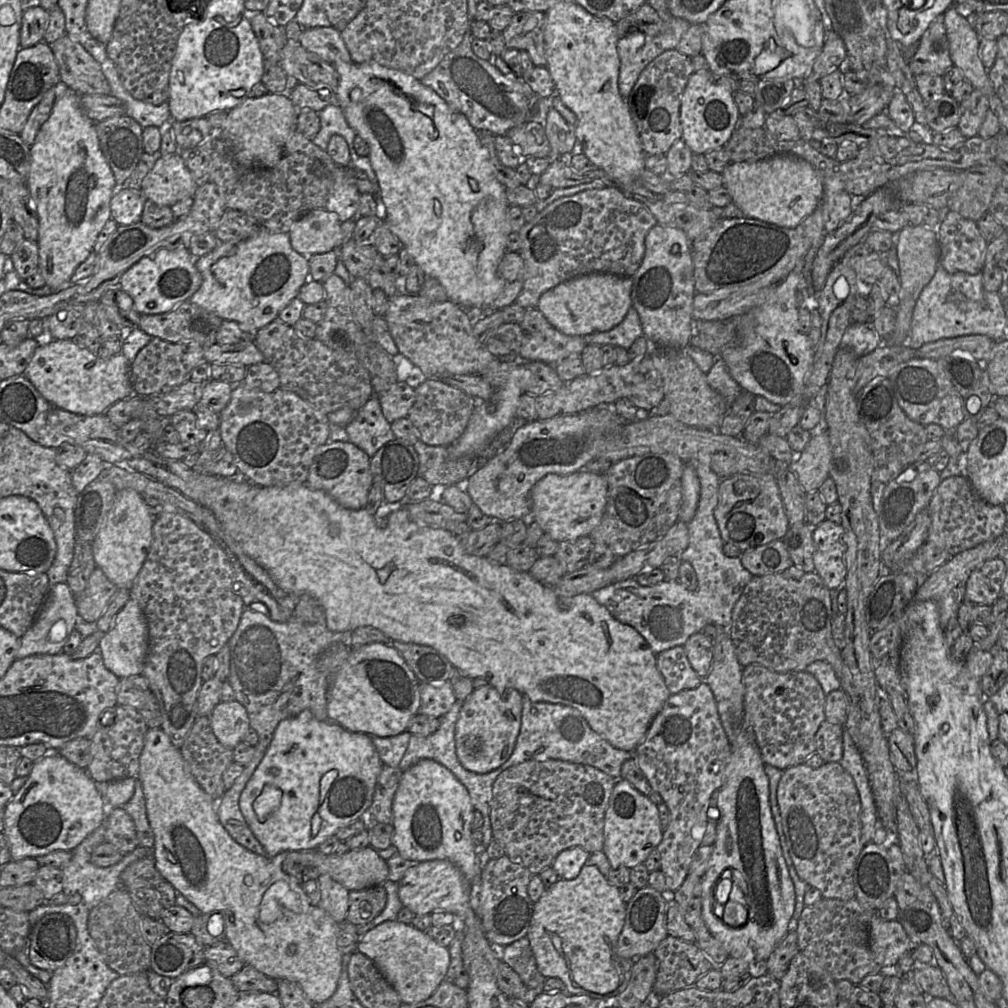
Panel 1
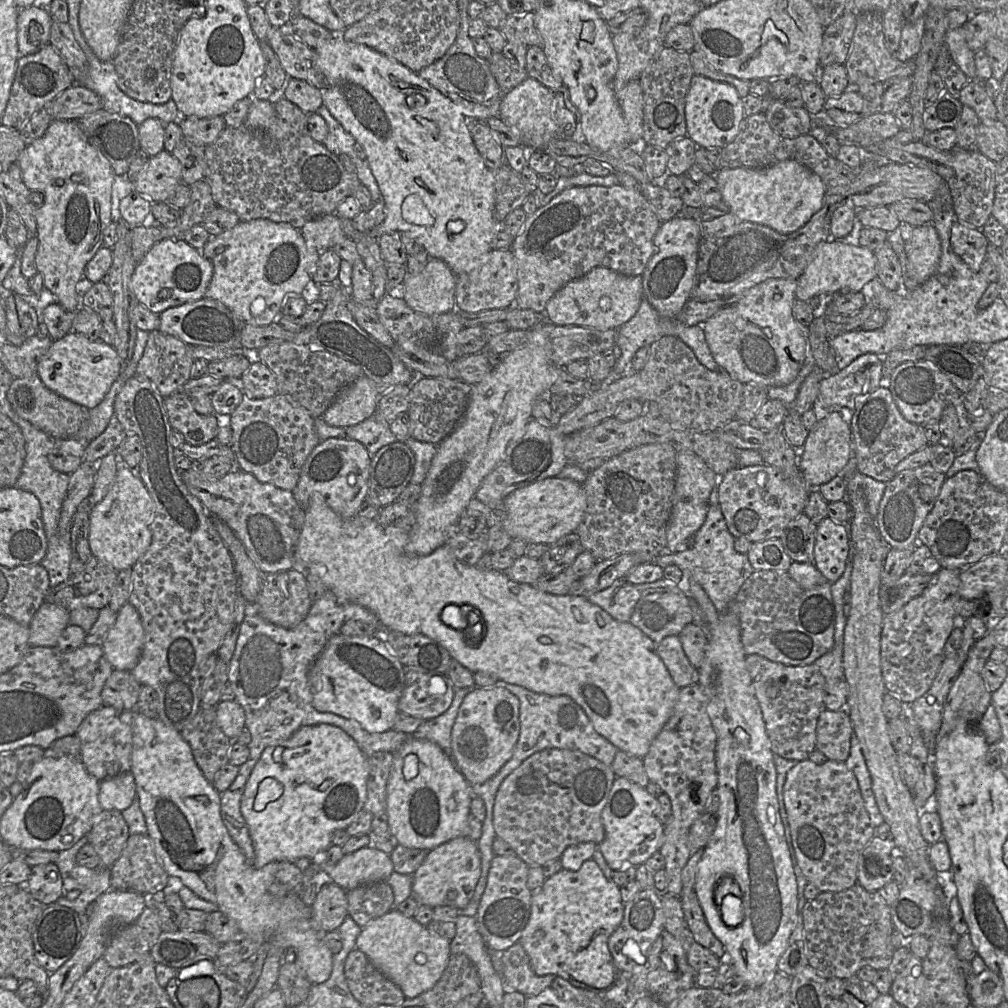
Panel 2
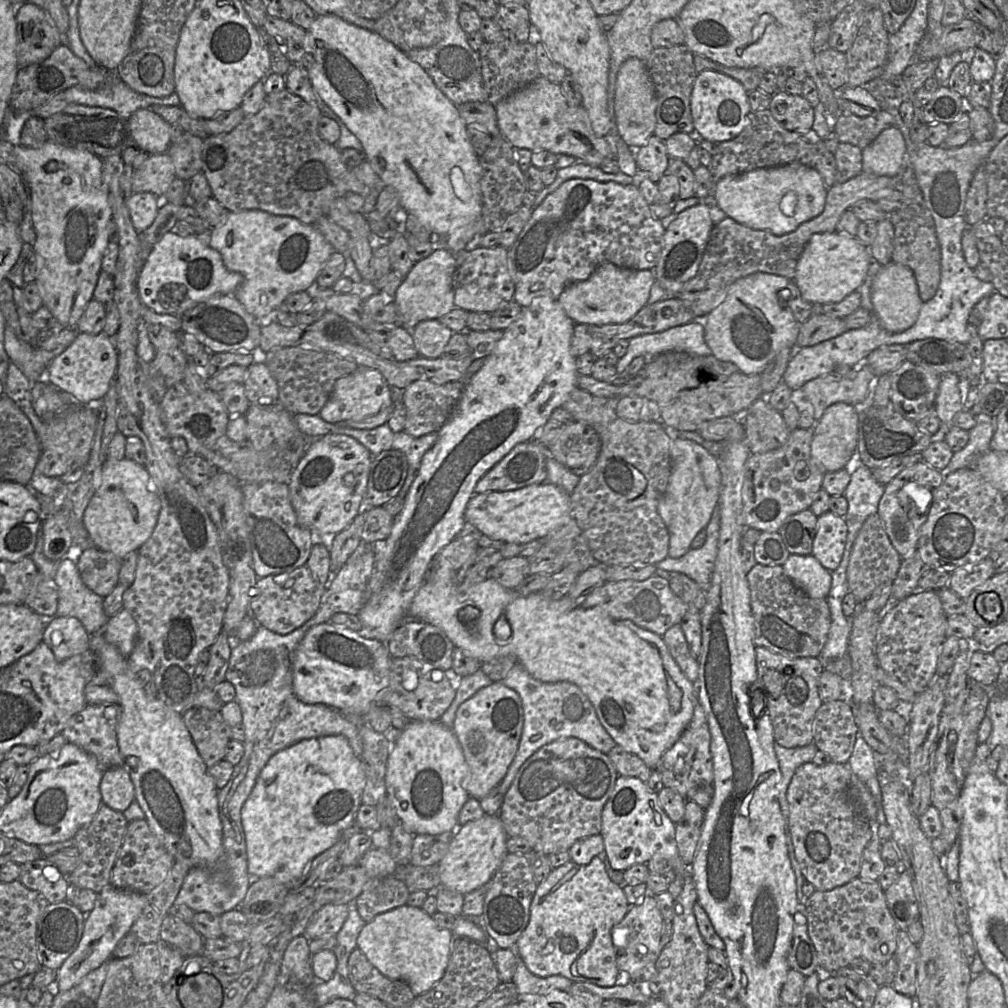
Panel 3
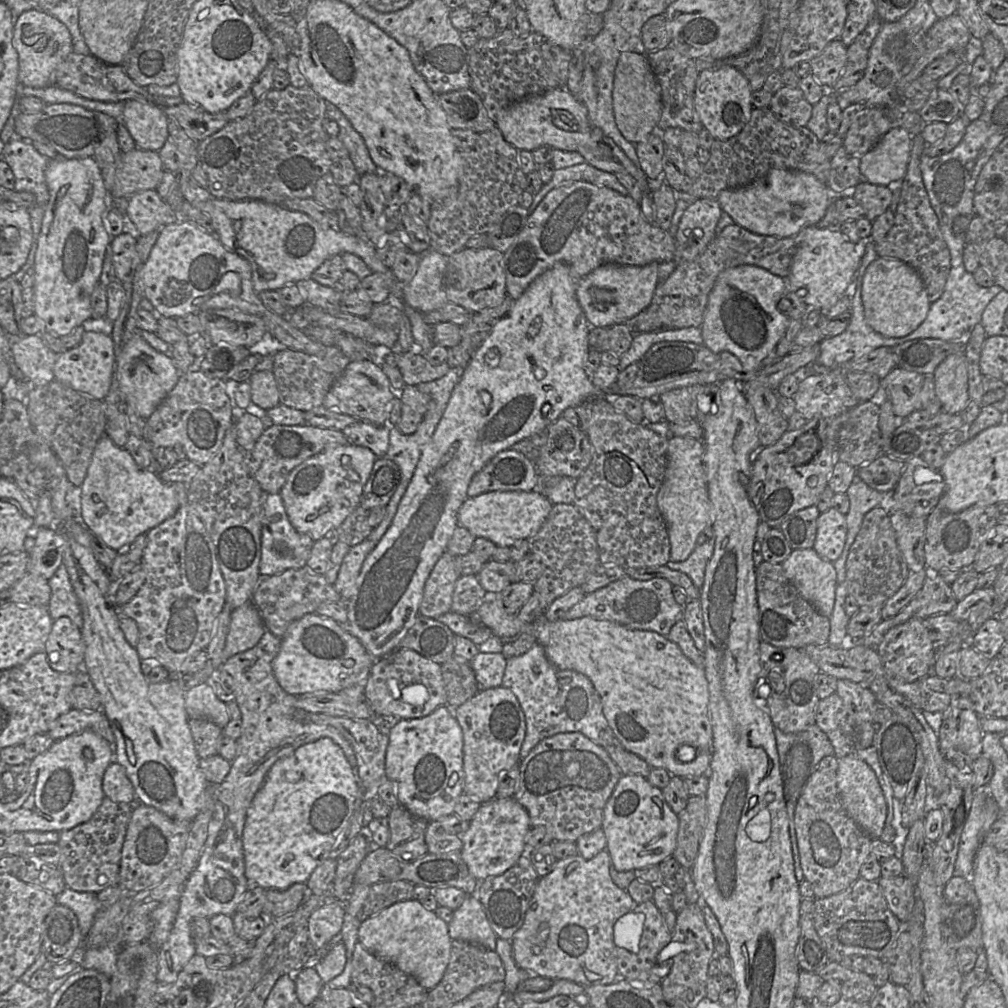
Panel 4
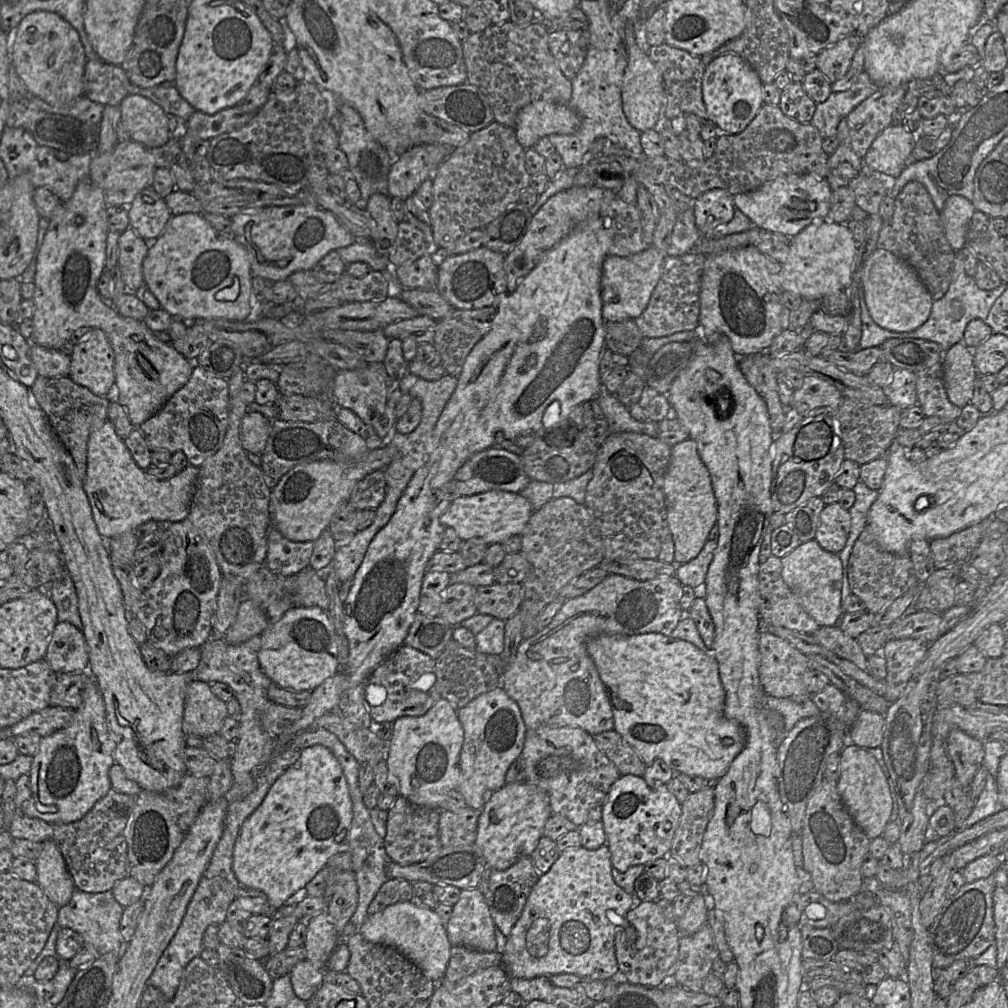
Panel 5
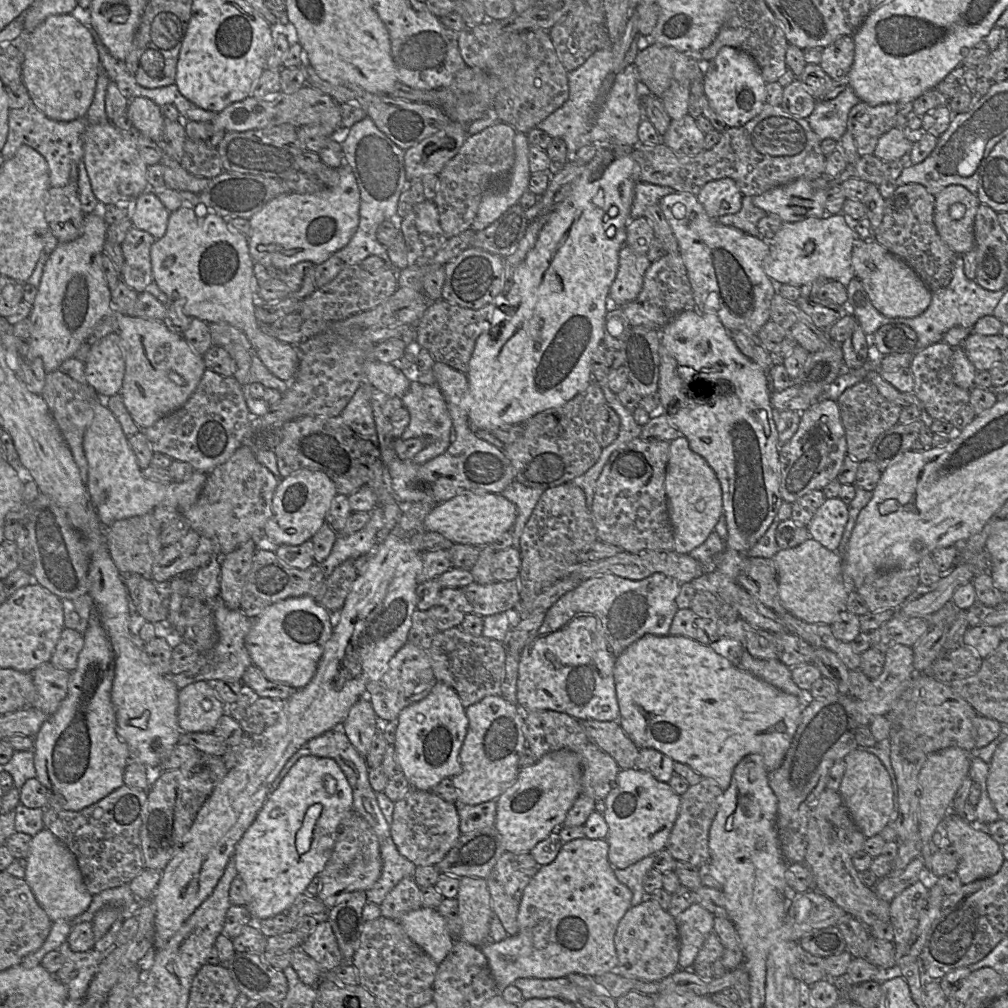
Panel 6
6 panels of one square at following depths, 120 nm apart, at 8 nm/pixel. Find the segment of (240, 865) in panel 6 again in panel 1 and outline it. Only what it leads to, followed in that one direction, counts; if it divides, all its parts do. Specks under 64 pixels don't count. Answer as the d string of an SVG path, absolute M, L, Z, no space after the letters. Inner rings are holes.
M305 709L297 716L286 718L278 724L262 761L240 795L240 810L268 857L281 852L317 850L329 837L335 836L340 828L360 818L367 818L383 765L371 736L349 732L335 722L319 721L310 710ZM267 784L274 785L283 792L282 801L265 822L260 822L253 804ZM315 814L321 818L321 827L313 837L311 820Z

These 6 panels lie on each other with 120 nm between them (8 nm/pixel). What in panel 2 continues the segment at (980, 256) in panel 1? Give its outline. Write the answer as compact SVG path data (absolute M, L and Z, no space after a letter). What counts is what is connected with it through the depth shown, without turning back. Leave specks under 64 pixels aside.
M958 220L951 227L950 243L953 251L974 272L979 272L987 257L988 240L981 229L969 227Z

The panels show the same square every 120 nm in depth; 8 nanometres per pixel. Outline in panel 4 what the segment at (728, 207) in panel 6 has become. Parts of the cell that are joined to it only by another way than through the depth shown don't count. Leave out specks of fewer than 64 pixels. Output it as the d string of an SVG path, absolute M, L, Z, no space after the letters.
M699 198L685 210L674 237L677 264L692 261L704 252L716 236L721 214L717 199Z

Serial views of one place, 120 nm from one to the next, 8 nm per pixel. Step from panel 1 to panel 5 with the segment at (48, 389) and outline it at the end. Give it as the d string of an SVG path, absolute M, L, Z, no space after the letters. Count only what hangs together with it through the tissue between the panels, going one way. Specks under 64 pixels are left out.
M93 328L87 338L74 345L70 356L71 364L68 377L76 384L89 389L93 394L111 398L115 393L115 354L106 334Z

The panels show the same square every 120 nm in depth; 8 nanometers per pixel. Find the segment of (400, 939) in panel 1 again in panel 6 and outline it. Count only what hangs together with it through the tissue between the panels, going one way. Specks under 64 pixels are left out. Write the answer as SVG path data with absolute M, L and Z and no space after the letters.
M421 907L399 920L408 937L439 965L449 954L455 940L450 936L443 917L435 908Z

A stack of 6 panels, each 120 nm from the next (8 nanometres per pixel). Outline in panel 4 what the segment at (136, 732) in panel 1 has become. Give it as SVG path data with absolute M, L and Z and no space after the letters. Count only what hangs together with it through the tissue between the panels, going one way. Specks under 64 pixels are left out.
M71 708L51 724L47 734L56 741L84 730L91 730L107 740L114 752L115 760L116 739L110 722L102 709L80 710Z

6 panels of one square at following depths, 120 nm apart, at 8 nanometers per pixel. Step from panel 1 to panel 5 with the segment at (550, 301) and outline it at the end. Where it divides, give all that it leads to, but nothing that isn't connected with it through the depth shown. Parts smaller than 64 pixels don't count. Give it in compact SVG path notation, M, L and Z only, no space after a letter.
M649 246L646 250L627 257L607 256L602 264L601 300L605 322L634 320L646 309L662 272L666 253Z

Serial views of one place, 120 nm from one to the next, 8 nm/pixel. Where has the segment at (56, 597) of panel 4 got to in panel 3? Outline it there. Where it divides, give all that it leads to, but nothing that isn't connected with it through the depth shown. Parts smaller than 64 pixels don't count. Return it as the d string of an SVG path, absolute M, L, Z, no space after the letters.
M63 559L54 578L58 586L58 607L53 617L75 617L91 636L102 631L109 618L103 610L104 598L91 591L82 581L74 559Z

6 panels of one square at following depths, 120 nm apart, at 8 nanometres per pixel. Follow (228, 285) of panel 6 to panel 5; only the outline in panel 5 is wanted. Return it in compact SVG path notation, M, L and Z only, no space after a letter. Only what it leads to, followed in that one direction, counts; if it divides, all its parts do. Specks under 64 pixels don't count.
M201 213L172 215L163 232L150 242L142 263L144 286L158 300L162 309L179 319L245 320L253 313L257 300L252 288L250 254L233 238L215 230Z

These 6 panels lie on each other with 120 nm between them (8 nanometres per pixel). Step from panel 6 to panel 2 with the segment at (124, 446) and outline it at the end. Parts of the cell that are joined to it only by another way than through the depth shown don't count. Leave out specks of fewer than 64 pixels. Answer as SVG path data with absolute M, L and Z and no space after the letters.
M121 465L115 482L89 515L89 545L94 557L119 572L132 568L152 542L154 502L135 470Z

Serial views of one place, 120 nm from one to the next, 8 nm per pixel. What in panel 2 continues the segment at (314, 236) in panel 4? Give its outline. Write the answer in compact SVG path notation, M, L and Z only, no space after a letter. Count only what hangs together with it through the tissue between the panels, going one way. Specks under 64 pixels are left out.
M267 219L239 221L222 234L210 235L201 253L213 265L204 298L216 299L246 324L254 326L269 325L279 317L282 304L289 294L300 294L310 281L320 256L315 248L306 244L299 229L285 222L277 223Z

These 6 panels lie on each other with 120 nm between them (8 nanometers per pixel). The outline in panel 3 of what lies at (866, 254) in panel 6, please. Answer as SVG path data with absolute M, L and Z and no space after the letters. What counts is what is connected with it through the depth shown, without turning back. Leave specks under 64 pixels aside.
M893 261L880 267L872 281L870 297L874 307L871 313L885 330L892 333L903 332L914 325L923 304L913 271Z

